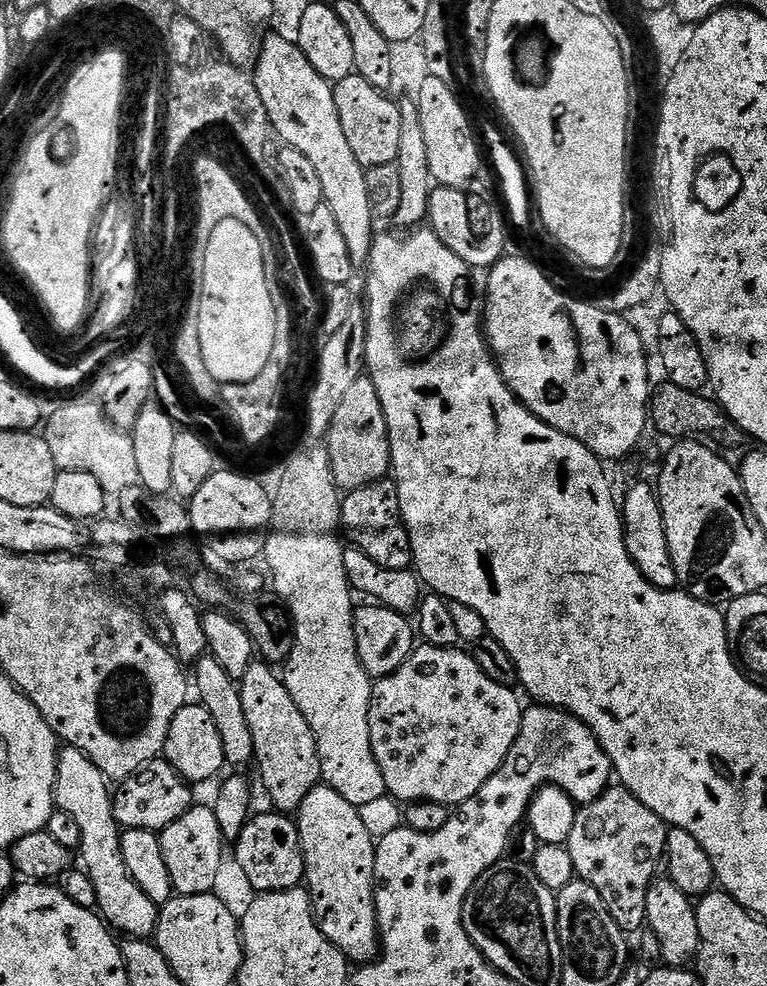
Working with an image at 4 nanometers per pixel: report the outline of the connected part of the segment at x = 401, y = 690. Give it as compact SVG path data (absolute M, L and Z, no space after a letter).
M420 646L413 651L412 656L394 674L379 677L372 686L372 701L370 702L370 746L374 750L374 758L378 762L378 770L382 770L382 778L386 778L388 796L400 802L415 802L417 800L429 800L435 804L447 804L459 806L465 804L506 762L506 754L510 754L510 746L514 746L514 738L518 738L520 729L520 717L522 715L522 703L515 696L512 688L502 686L494 682L478 666L475 655L460 652L459 647L434 648L431 646Z

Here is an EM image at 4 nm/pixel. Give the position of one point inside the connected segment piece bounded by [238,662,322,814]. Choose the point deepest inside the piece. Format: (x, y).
(286, 749)

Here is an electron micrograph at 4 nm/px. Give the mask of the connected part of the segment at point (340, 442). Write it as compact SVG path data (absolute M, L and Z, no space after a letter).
M362 374L354 386L350 386L338 410L334 410L332 425L328 428L326 447L332 473L337 486L342 490L361 488L385 479L392 467L392 451L386 426L386 414L374 390L374 382L367 374Z

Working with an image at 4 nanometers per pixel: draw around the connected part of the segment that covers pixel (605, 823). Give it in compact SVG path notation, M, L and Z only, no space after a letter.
M609 786L594 802L583 805L574 818L574 830L566 847L570 850L570 858L574 858L576 875L584 880L598 894L602 894L602 902L606 902L606 910L610 910L610 918L618 922L625 934L633 934L646 924L646 894L653 880L657 879L656 867L661 867L668 850L669 825L665 824L650 806L638 802L629 788Z

